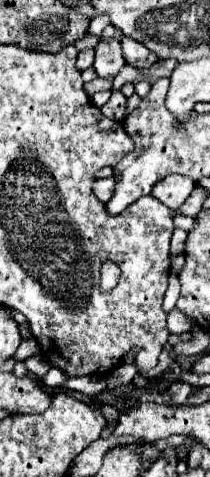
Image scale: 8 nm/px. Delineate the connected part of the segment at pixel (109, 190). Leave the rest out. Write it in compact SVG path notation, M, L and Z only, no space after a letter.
M115 178L97 180L97 182L93 184L93 192L95 192L95 196L97 196L103 204L107 204L107 202L111 200L111 194L115 192Z

